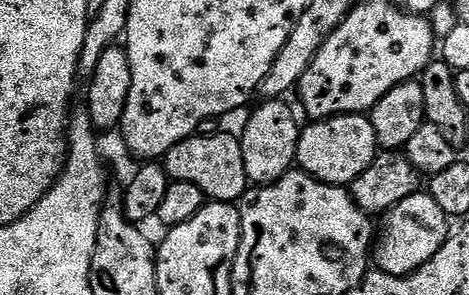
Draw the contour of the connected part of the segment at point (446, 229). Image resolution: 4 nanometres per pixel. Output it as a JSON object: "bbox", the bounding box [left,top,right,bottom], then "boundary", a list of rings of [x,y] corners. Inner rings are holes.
{"bbox":[373,191,451,276],"boundary":[[[420,191],[387,211],[374,240],[373,263],[389,276],[408,276],[427,263],[442,248],[451,233],[449,216],[428,192]]]}

